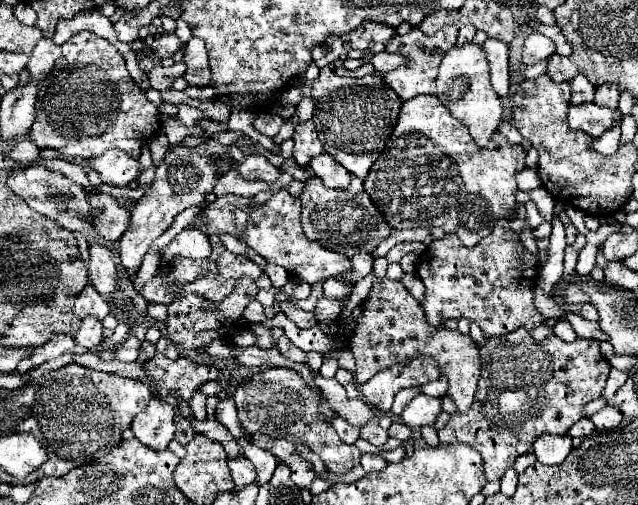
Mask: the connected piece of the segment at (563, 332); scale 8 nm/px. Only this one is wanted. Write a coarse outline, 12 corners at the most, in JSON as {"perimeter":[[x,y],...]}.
{"perimeter":[[558,319],[552,327],[556,337],[568,341],[576,339],[576,331],[566,319]]}

